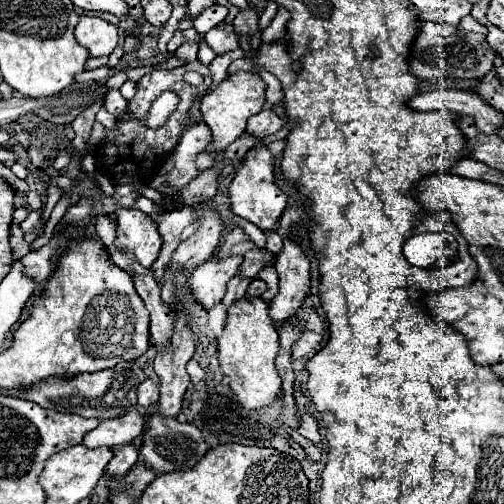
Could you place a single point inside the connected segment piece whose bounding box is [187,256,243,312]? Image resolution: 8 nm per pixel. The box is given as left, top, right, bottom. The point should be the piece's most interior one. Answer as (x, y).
(207, 284)

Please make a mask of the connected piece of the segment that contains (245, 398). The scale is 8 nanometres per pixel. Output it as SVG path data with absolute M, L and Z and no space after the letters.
M245 296L243 300L237 300L229 308L223 336L219 338L219 364L221 364L221 370L225 372L225 376L229 376L229 380L231 380L229 386L245 410L259 410L259 408L271 406L277 400L277 396L281 392L281 378L279 378L277 368L275 368L277 352L279 352L279 336L277 336L273 320L269 316L269 306L261 298L249 300Z

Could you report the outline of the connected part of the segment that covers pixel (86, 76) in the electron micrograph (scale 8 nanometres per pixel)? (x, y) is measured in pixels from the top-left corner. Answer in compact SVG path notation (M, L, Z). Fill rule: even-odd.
M102 66L95 70L85 71L79 73L75 76L75 81L84 83L88 81L101 82L108 77L109 68L107 66Z

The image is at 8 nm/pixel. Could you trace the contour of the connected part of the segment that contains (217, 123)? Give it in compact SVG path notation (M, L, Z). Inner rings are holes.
M239 72L229 78L225 78L211 94L205 94L201 98L201 114L205 124L211 128L213 142L211 142L211 154L219 156L231 142L239 140L245 134L247 120L261 112L265 102L265 84L255 72Z

